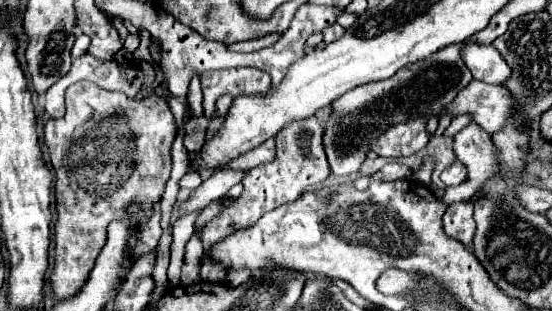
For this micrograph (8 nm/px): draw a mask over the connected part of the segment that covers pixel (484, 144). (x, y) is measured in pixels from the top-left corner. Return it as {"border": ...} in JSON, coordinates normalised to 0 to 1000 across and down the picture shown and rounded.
{"border":[[[853,389],[824,434],[824,498],[850,543],[850,576],[828,601],[806,608],[803,633],[795,640],[806,659],[828,653],[835,640],[853,640],[882,569],[911,550],[889,434],[879,428],[861,389]]]}

